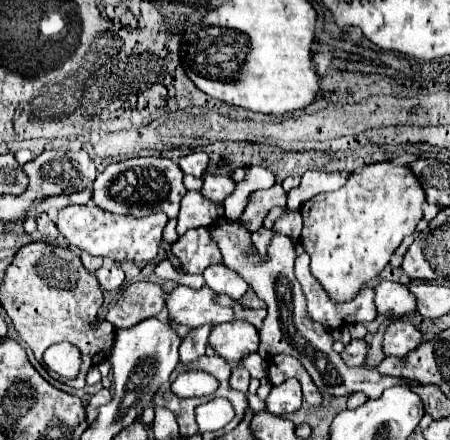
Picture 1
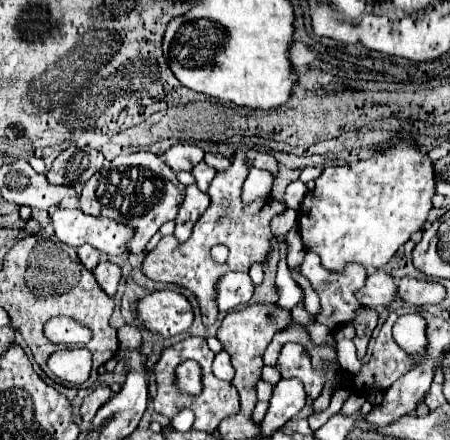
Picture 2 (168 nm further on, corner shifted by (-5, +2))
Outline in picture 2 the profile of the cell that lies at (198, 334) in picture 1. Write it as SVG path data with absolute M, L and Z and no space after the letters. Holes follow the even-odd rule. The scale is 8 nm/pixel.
M237 150L231 158L231 166L227 170L217 170L207 194L211 198L209 208L203 212L203 216L197 220L193 234L187 242L179 244L175 236L163 236L159 244L145 256L141 262L141 272L155 282L169 282L187 288L193 292L199 300L199 308L203 314L203 324L213 324L217 318L217 278L223 278L227 272L249 272L251 264L265 262L271 250L271 218L281 214L285 206L277 202L273 196L259 198L251 204L245 204L241 200L241 186L247 178L247 168L243 166L245 158L251 158L255 166L269 170L273 176L277 176L277 160L271 154L255 152L255 150ZM215 244L225 244L229 248L229 258L225 264L217 264L211 258L211 248Z

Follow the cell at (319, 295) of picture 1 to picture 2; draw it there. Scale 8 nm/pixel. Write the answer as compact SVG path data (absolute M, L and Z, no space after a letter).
M307 252L303 264L301 264L301 270L299 270L309 282L311 286L315 288L315 292L319 294L321 298L321 314L319 316L311 316L303 310L303 304L297 304L291 314L293 314L293 320L297 324L303 324L303 326L309 326L313 322L319 322L319 324L325 324L329 330L337 330L341 324L349 322L353 316L355 316L355 310L359 308L359 300L355 298L355 290L359 290L363 284L365 284L365 268L361 264L349 264L345 266L345 280L343 280L343 274L339 272L331 272L331 270L325 270L321 266L321 258L313 252Z

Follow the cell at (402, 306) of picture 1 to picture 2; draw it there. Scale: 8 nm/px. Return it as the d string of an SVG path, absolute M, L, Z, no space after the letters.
M375 270L367 274L365 286L361 290L357 290L357 300L363 306L387 306L397 298L397 286L393 282L393 278L383 272L383 270Z

